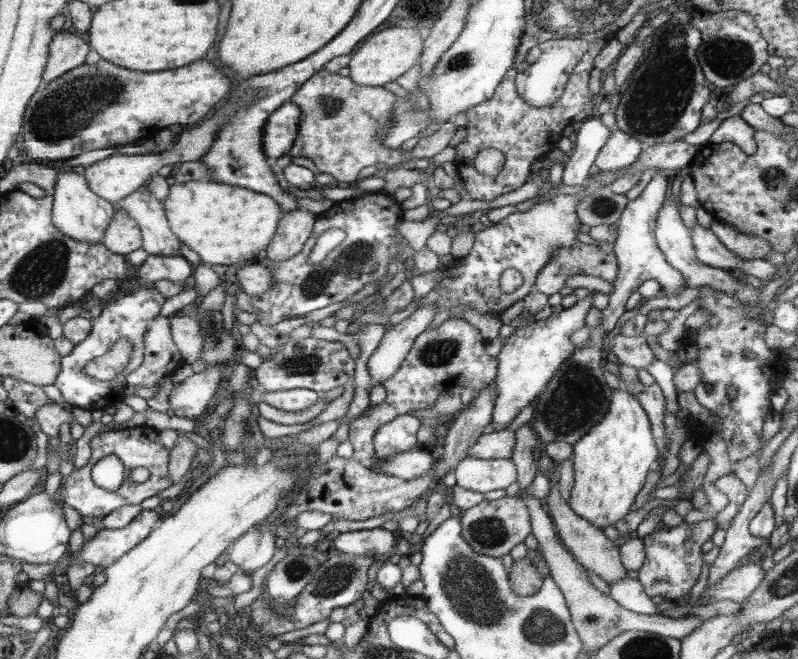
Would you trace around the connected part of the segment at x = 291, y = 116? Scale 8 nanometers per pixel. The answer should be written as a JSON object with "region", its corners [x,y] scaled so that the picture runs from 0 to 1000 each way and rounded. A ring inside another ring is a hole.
{"region":[[[363,153],[338,173],[331,203],[328,203],[328,226],[341,243],[361,235],[373,208],[373,185],[377,185],[378,167]]]}

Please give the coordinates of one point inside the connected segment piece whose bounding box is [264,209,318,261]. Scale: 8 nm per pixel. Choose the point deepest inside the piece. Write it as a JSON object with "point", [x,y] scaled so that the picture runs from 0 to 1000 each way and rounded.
{"point":[371,344]}

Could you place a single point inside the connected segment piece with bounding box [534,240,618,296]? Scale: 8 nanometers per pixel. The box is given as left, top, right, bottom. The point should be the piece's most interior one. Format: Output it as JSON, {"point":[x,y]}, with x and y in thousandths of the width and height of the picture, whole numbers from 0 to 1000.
{"point":[749,393]}

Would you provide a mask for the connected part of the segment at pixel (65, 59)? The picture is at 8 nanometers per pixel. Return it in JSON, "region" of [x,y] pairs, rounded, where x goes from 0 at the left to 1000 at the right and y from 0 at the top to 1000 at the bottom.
{"region":[[[80,46],[73,49],[63,67],[61,94],[58,94],[56,109],[53,112],[54,126],[60,127],[85,106],[105,97],[113,73],[108,55]]]}

